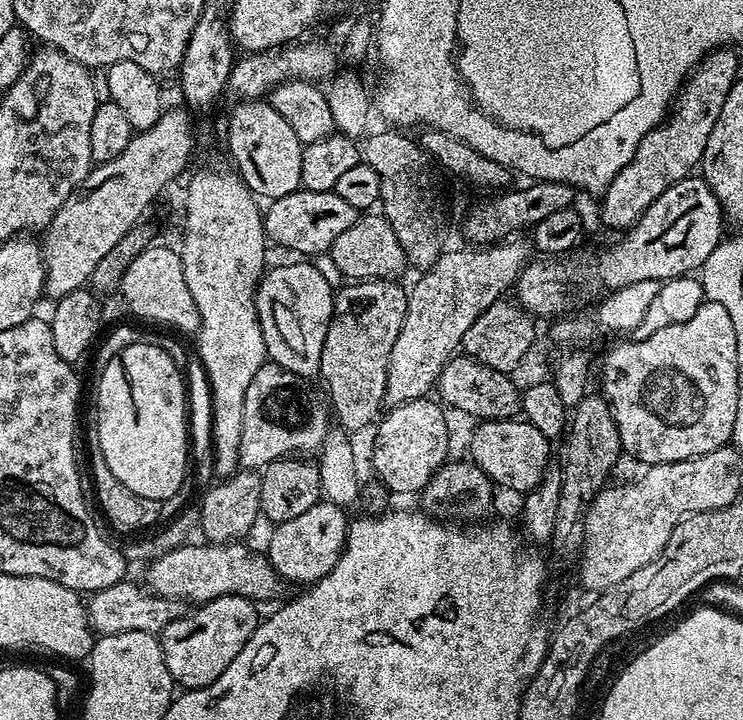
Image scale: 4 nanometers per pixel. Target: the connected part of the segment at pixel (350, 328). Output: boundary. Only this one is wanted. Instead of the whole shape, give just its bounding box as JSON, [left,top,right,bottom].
[319,279,408,434]

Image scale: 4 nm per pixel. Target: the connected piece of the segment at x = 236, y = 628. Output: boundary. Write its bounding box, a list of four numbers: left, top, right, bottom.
[158,596,262,690]

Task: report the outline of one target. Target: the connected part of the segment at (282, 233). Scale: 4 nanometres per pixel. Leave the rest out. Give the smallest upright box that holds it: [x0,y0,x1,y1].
[263,190,358,258]

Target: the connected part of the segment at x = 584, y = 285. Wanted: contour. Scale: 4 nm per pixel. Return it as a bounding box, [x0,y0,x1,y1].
[514,174,726,318]

